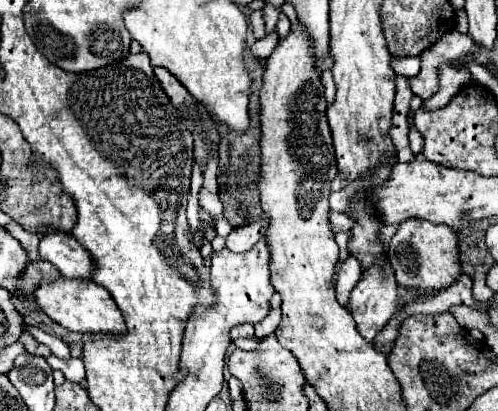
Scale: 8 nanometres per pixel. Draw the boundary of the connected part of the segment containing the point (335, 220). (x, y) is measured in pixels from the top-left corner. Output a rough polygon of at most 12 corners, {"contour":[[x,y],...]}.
{"contour":[[330,212],[332,232],[350,232],[354,220]]}

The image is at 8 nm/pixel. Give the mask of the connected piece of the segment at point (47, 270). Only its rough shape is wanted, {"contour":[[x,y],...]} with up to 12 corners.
{"contour":[[44,260],[30,262],[18,280],[22,294],[32,296],[38,282],[54,282],[62,274]]}

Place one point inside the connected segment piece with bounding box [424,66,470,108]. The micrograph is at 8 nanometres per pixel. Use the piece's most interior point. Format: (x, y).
(452, 79)

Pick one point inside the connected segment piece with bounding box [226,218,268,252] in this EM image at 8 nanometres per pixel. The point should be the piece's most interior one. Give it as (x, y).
(241, 239)

